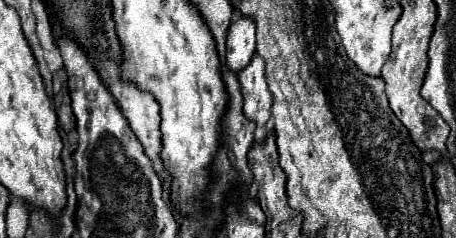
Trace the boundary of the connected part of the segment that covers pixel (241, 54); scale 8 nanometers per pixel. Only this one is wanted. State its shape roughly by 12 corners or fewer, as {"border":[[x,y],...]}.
{"border":[[246,17],[230,25],[226,65],[238,73],[254,57],[254,23]]}

